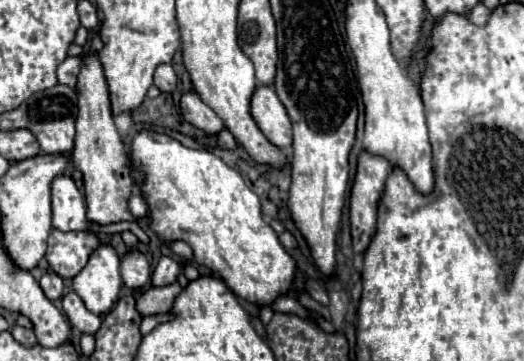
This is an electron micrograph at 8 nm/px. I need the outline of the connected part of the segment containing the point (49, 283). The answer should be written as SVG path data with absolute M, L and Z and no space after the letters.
M47 272L47 274L41 278L41 288L43 288L43 292L45 292L45 296L47 296L49 300L57 300L57 298L61 298L61 294L63 294L63 280L61 280L61 276L57 276L55 272Z

